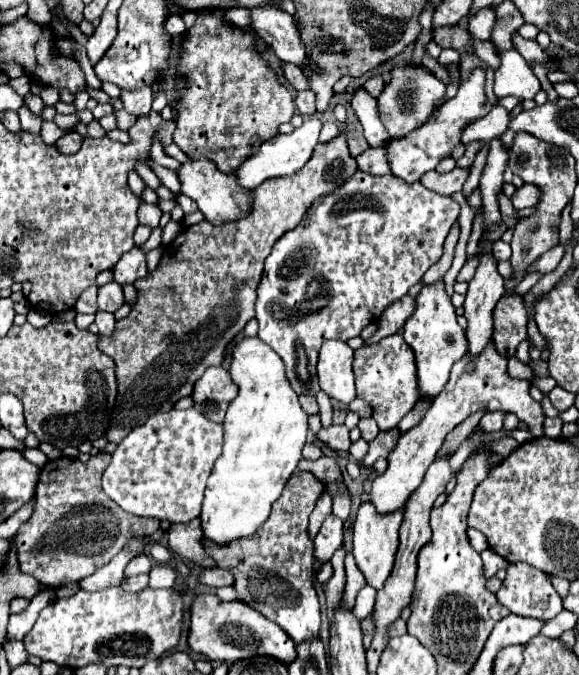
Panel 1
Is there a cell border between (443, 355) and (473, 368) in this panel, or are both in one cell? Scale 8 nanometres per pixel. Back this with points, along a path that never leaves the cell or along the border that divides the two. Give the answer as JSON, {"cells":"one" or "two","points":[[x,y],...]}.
{"cells":"two","points":[[432,402],[444,390],[446,383],[448,383],[452,367],[460,359],[462,359],[464,355],[467,354]]}

